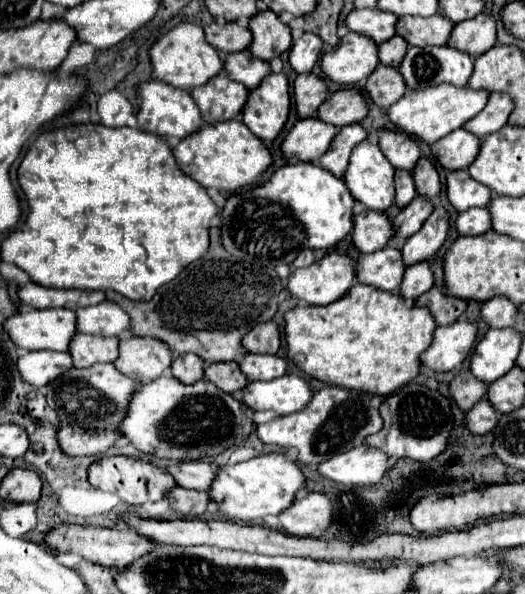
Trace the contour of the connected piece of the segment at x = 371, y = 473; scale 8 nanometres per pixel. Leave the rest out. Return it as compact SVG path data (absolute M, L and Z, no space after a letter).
M356 446L344 454L336 454L334 458L318 466L318 472L324 478L348 486L376 484L380 482L386 470L388 470L388 456L368 446Z

